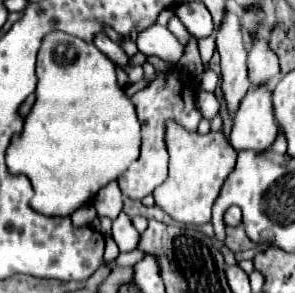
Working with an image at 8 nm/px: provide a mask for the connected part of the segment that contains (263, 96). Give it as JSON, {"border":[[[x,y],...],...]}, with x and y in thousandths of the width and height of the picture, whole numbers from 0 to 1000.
{"border":[[[902,294],[854,300],[827,328],[793,396],[780,491],[793,498],[800,519],[820,512],[888,519],[915,505],[915,491],[929,491],[936,464],[942,464],[942,430],[929,416],[915,307]]]}

